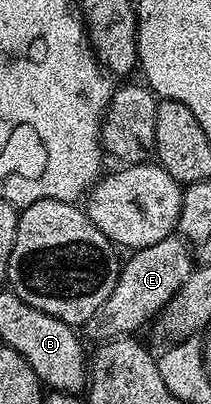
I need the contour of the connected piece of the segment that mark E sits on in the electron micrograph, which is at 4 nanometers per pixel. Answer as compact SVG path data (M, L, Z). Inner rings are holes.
M176 233L167 235L162 241L158 241L158 245L137 247L129 255L132 256L121 266L114 293L106 297L106 301L100 306L98 313L94 313L94 317L82 324L85 340L107 341L135 336L136 330L143 323L151 324L159 316L194 270L192 248Z

